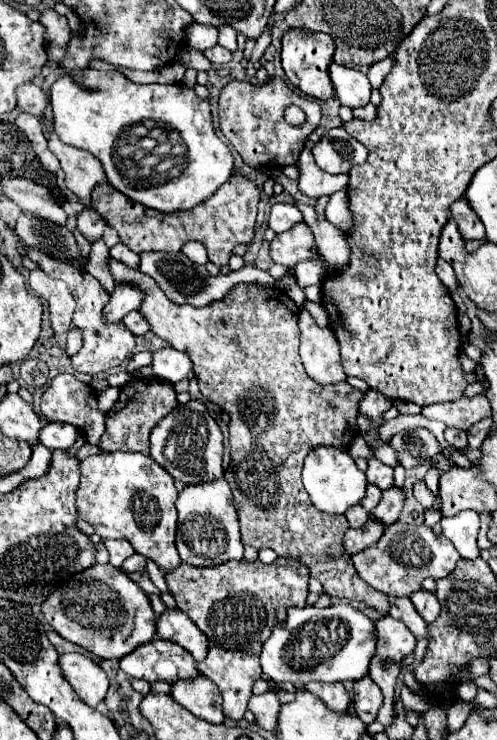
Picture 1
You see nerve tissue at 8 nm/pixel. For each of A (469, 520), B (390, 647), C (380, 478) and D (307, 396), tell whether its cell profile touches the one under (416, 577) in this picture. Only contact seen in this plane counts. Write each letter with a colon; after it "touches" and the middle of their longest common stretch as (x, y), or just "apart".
A: touches (452, 544)
B: apart
C: apart
D: touches (364, 580)

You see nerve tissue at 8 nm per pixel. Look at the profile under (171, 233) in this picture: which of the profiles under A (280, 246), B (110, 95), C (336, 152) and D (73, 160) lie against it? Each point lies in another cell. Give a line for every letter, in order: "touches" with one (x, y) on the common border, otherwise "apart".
A: apart
B: touches (167, 211)
C: apart
D: touches (93, 191)

